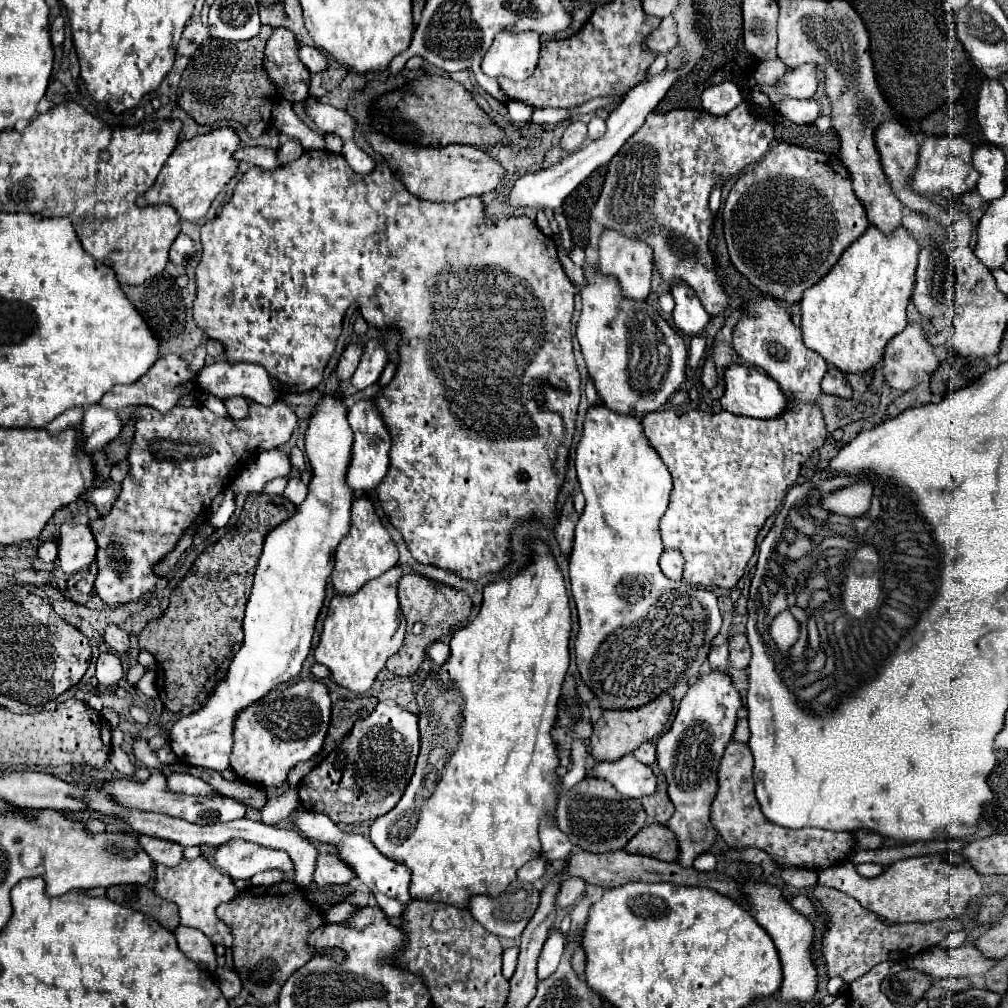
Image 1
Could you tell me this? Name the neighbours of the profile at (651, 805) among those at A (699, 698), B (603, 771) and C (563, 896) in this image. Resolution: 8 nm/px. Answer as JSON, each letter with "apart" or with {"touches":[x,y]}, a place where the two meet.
{"A":{"touches":[672,805]},"B":{"touches":[650,793]},"C":"apart"}

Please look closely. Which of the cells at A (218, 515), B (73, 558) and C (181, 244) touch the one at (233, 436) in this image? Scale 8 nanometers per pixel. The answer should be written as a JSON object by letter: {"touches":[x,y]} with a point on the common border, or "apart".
{"A":{"touches":[216,496]},"B":{"touches":[94,539]},"C":"apart"}

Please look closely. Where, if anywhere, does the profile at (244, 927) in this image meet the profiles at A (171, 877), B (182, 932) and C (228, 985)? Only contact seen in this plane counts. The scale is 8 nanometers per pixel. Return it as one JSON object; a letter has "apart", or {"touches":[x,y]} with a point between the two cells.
{"A":{"touches":[223,921]},"B":"apart","C":{"touches":[238,977]}}

